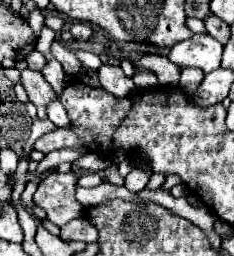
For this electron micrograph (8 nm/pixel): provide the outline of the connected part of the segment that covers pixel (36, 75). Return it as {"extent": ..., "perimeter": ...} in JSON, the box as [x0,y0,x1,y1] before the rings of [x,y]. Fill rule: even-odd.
{"extent":[22,68,58,106],"perimeter":[[[26,68],[22,72],[22,86],[28,92],[28,98],[34,106],[48,106],[50,102],[54,102],[58,98],[58,94],[52,90],[52,86],[44,80],[44,76],[40,72],[34,72],[30,68]]]}

